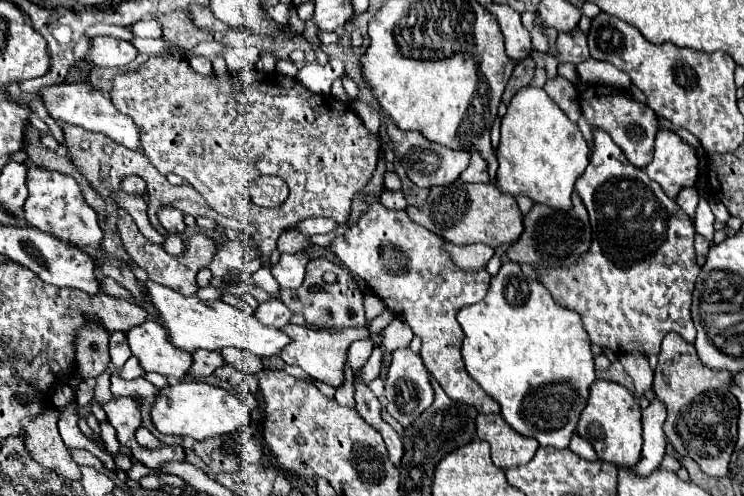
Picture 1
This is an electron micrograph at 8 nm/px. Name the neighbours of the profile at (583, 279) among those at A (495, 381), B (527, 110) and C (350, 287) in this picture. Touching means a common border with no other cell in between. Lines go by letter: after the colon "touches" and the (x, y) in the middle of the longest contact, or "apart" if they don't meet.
A: touches (569, 308)
B: touches (582, 172)
C: apart

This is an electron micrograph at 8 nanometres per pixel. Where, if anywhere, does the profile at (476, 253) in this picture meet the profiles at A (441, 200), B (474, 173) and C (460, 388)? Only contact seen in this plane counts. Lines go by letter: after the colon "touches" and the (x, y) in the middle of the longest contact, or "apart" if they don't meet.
A: touches (470, 243)
B: apart
C: touches (458, 265)

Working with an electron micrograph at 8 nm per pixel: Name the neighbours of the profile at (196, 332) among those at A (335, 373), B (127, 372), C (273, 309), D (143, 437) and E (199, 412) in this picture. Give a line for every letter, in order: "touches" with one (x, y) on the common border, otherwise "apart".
A: touches (290, 340)
B: apart
C: touches (264, 323)
D: apart
E: apart

